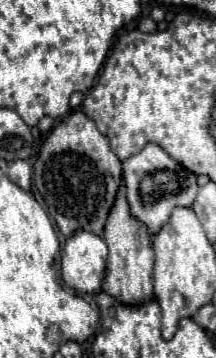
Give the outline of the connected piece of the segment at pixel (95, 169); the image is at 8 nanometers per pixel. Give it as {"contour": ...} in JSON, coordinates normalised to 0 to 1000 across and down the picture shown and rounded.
{"contour":[[[352,310],[287,332],[194,405],[157,461],[157,500],[231,606],[296,662],[324,662],[343,645],[472,656],[491,606],[565,511],[565,450],[509,416],[500,383],[444,360],[444,344],[407,332],[407,321]]]}

